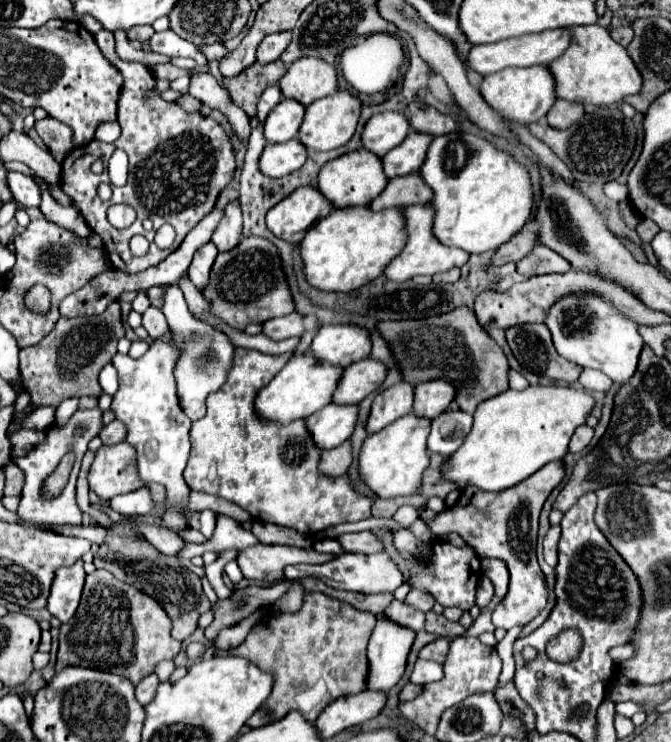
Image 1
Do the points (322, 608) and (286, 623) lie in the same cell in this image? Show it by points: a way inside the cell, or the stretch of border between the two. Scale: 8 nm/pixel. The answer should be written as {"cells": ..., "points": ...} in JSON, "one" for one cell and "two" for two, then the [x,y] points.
{"cells":"one","points":[[314,630]]}

